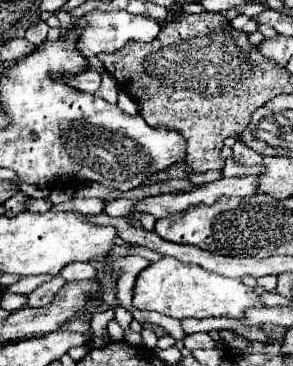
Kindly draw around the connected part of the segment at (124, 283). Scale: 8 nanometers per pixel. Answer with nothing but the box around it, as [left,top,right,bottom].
[105,256,149,318]

